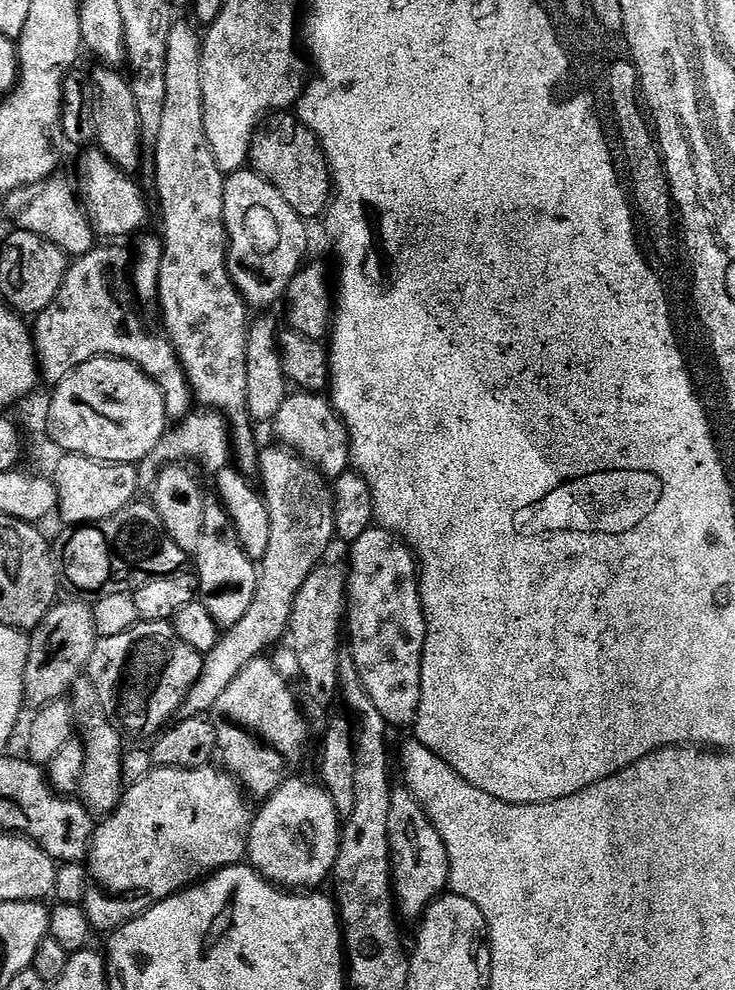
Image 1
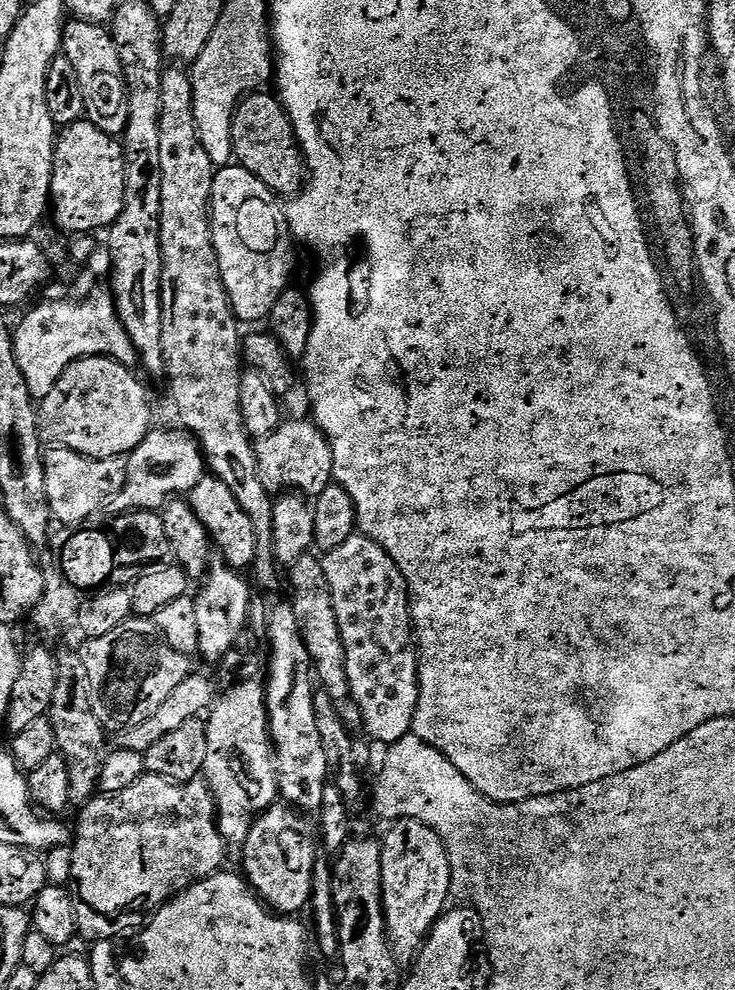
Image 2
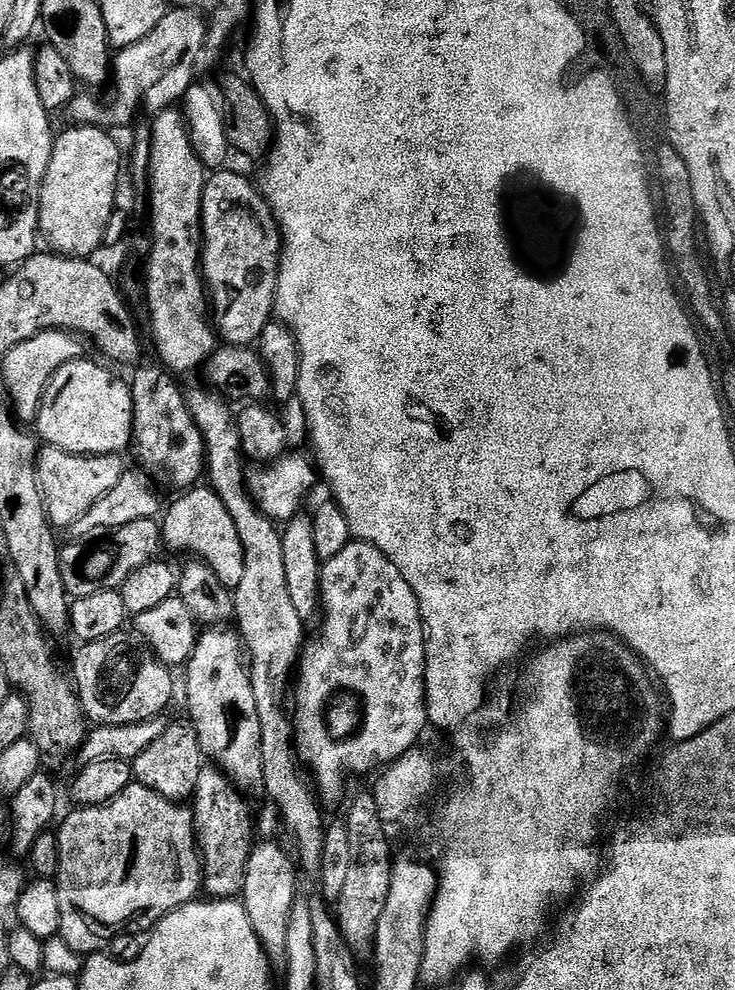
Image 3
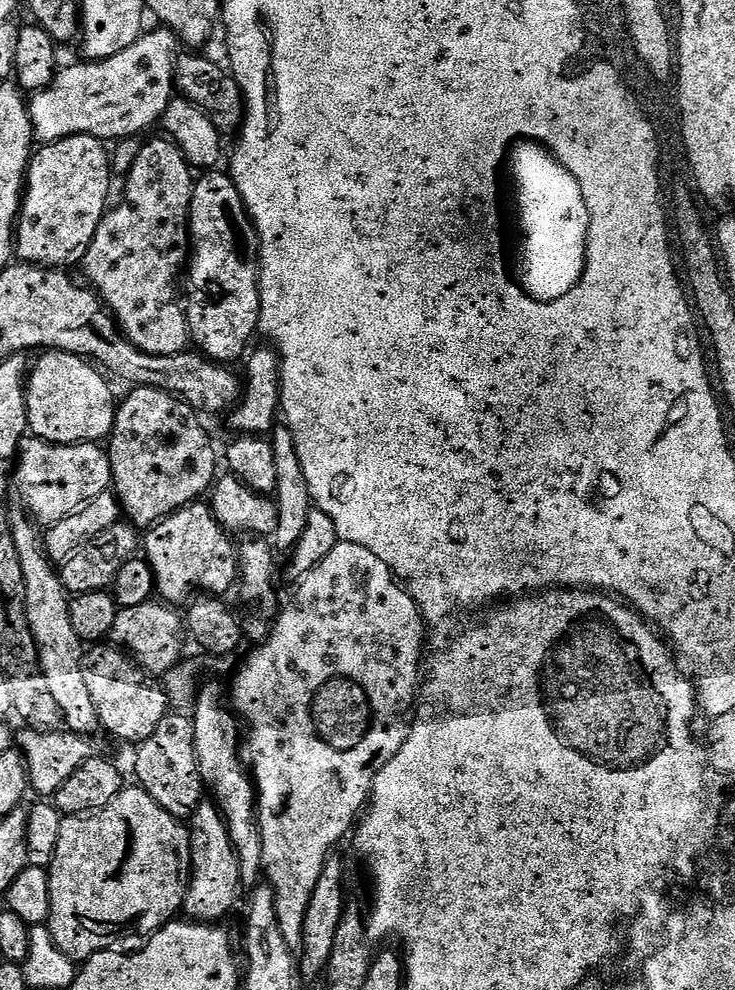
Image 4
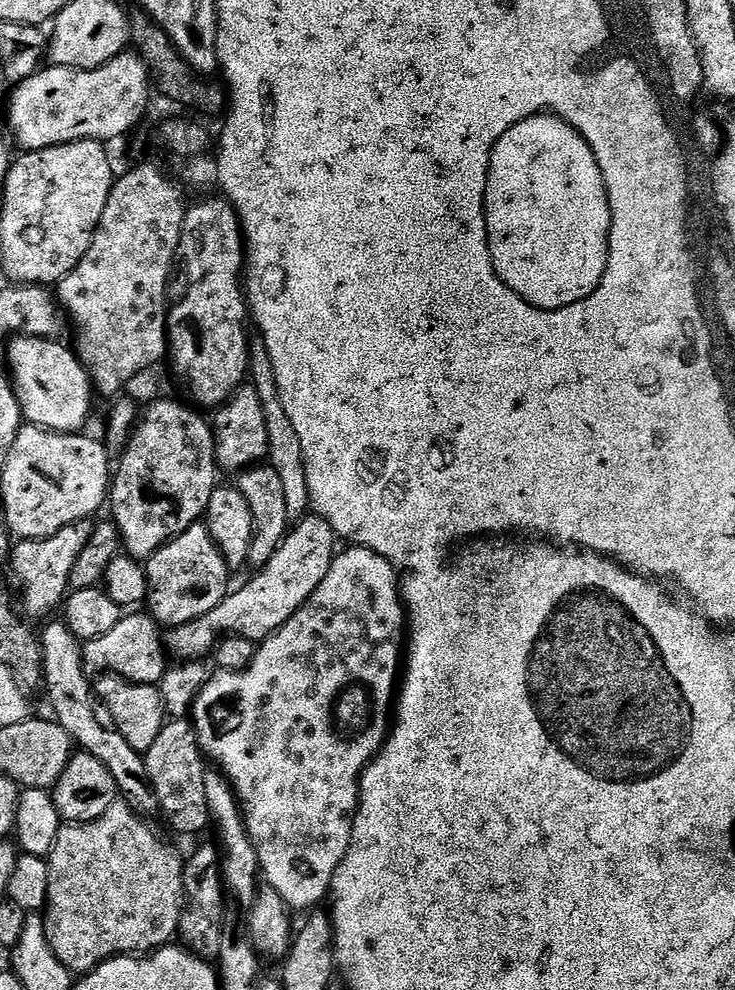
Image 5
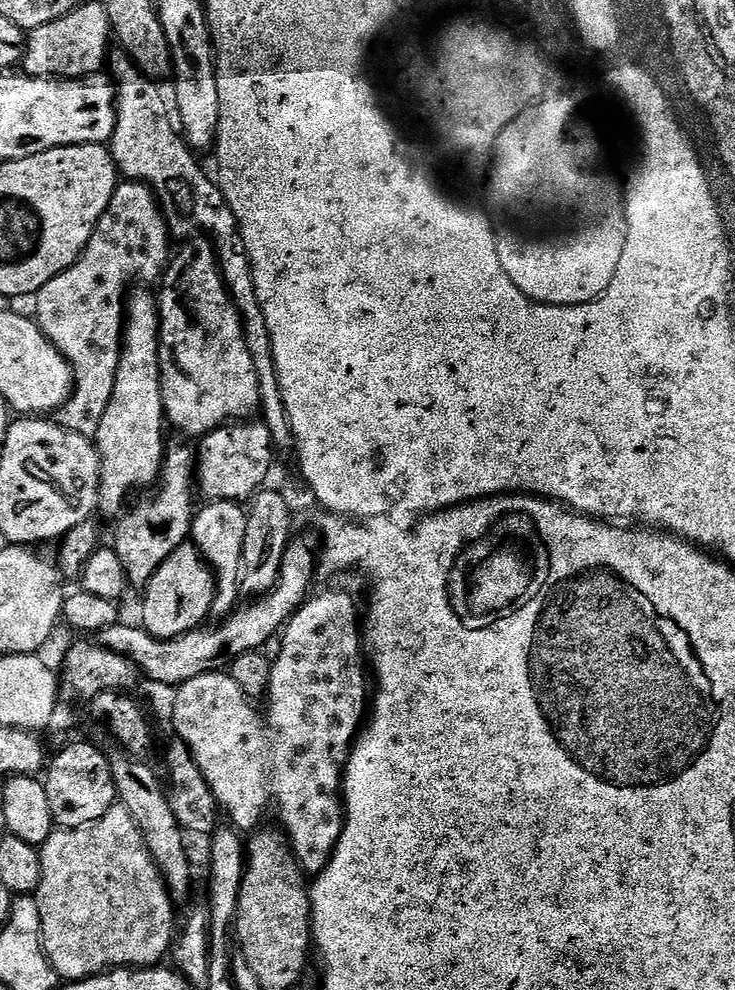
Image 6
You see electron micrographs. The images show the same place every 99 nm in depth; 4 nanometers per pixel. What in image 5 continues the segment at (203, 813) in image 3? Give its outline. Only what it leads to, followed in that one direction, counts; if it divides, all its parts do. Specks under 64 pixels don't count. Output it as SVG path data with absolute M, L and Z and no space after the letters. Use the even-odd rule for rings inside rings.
M215 843L204 844L186 856L182 882L184 883L184 909L180 915L179 943L199 960L219 961L222 950L226 893L224 876L220 873L220 850Z

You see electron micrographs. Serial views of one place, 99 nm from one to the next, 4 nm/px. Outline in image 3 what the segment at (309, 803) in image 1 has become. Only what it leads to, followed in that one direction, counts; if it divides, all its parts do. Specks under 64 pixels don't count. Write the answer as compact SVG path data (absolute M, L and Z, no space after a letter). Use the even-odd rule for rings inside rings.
M264 840L261 844L259 841L250 854L250 862L246 862L246 886L242 893L242 903L250 918L250 926L254 926L254 934L258 934L258 942L262 942L262 950L267 954L269 961L277 966L283 966L286 962L290 914L298 902L298 864L293 853L289 849L288 852L272 840Z

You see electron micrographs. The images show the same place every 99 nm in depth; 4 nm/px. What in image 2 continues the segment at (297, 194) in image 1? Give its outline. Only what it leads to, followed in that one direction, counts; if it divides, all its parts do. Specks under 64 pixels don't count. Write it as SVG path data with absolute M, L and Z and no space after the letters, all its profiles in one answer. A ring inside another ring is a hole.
M253 91L237 104L232 115L232 155L254 178L266 182L277 197L291 198L306 183L306 161L297 145L290 118L279 99L268 92Z

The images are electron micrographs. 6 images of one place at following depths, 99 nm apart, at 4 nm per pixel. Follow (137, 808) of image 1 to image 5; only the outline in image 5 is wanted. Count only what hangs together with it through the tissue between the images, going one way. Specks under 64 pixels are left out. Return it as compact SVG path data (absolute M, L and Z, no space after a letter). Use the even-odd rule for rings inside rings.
M117 802L102 814L102 818L91 820L85 824L65 823L61 827L58 838L52 847L52 853L47 856L48 869L50 870L50 886L48 887L48 903L43 909L44 929L46 938L50 942L50 950L66 966L69 972L73 974L87 974L96 968L103 960L110 960L114 956L123 956L125 954L148 954L157 948L165 947L168 940L177 935L180 931L180 915L184 909L184 883L182 874L184 873L184 860L179 856L158 833L152 832L152 828L147 819L141 816L127 802Z

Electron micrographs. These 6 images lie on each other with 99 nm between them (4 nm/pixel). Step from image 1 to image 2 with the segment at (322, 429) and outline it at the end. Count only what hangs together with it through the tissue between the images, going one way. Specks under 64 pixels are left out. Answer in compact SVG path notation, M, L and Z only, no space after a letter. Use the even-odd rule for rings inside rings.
M285 419L274 434L255 441L254 447L258 478L270 493L284 494L291 490L308 498L318 498L326 486L334 483L334 454L330 442L311 419Z

